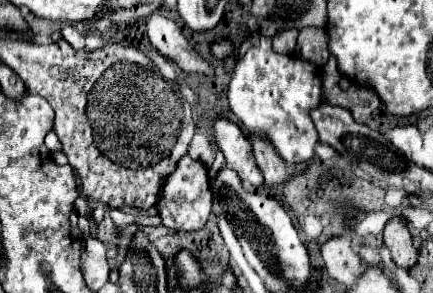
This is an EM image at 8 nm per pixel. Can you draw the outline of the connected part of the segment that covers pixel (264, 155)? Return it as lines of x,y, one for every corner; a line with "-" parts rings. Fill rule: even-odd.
255,134
249,136
249,140
253,146
257,166
265,176
265,184
267,186
283,184
289,178
287,164
283,162
283,158
279,158
279,154
275,154
275,150
271,150
271,142
263,142
263,138
255,138

